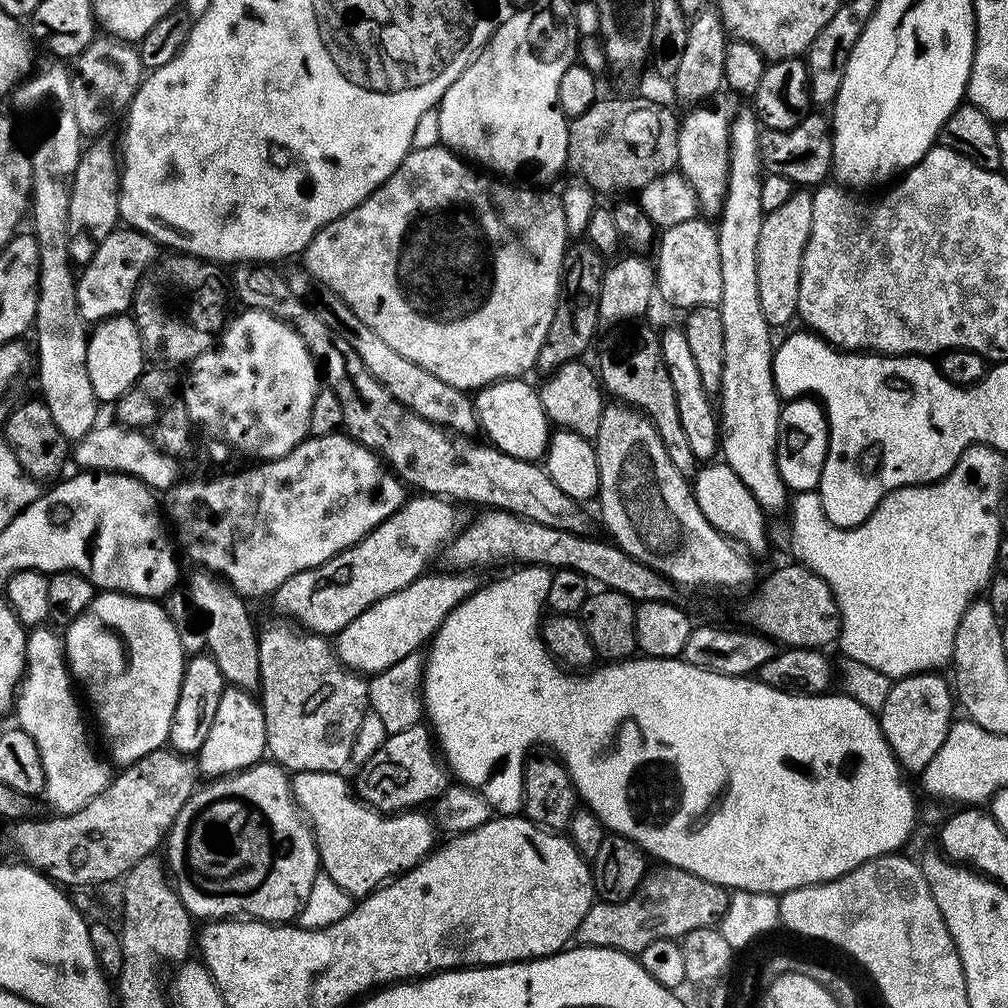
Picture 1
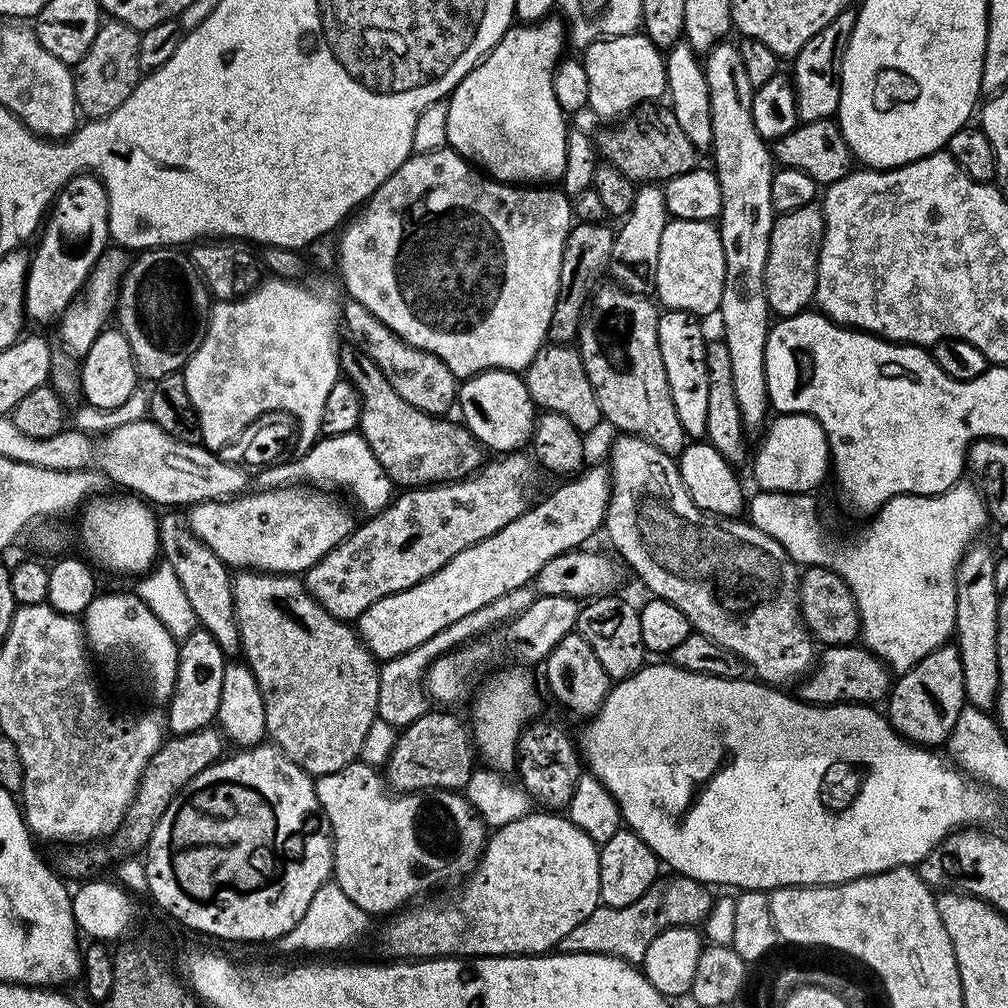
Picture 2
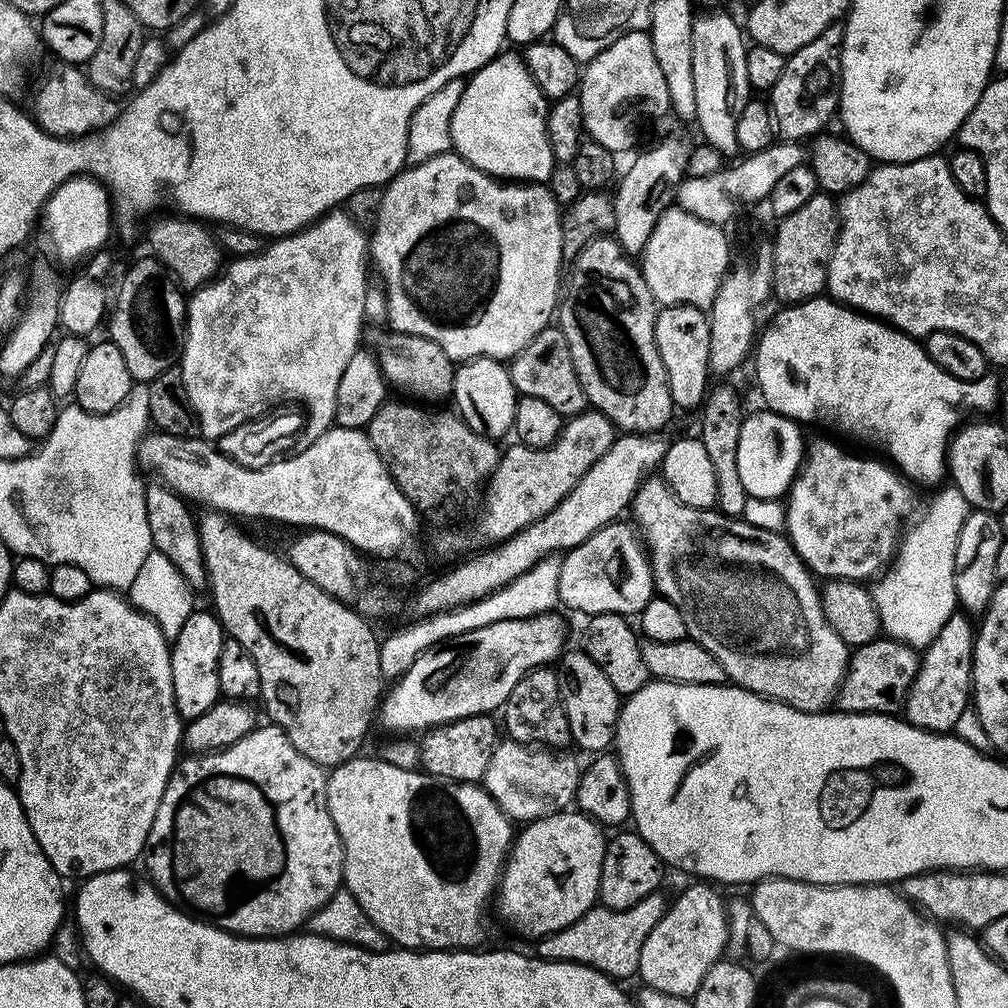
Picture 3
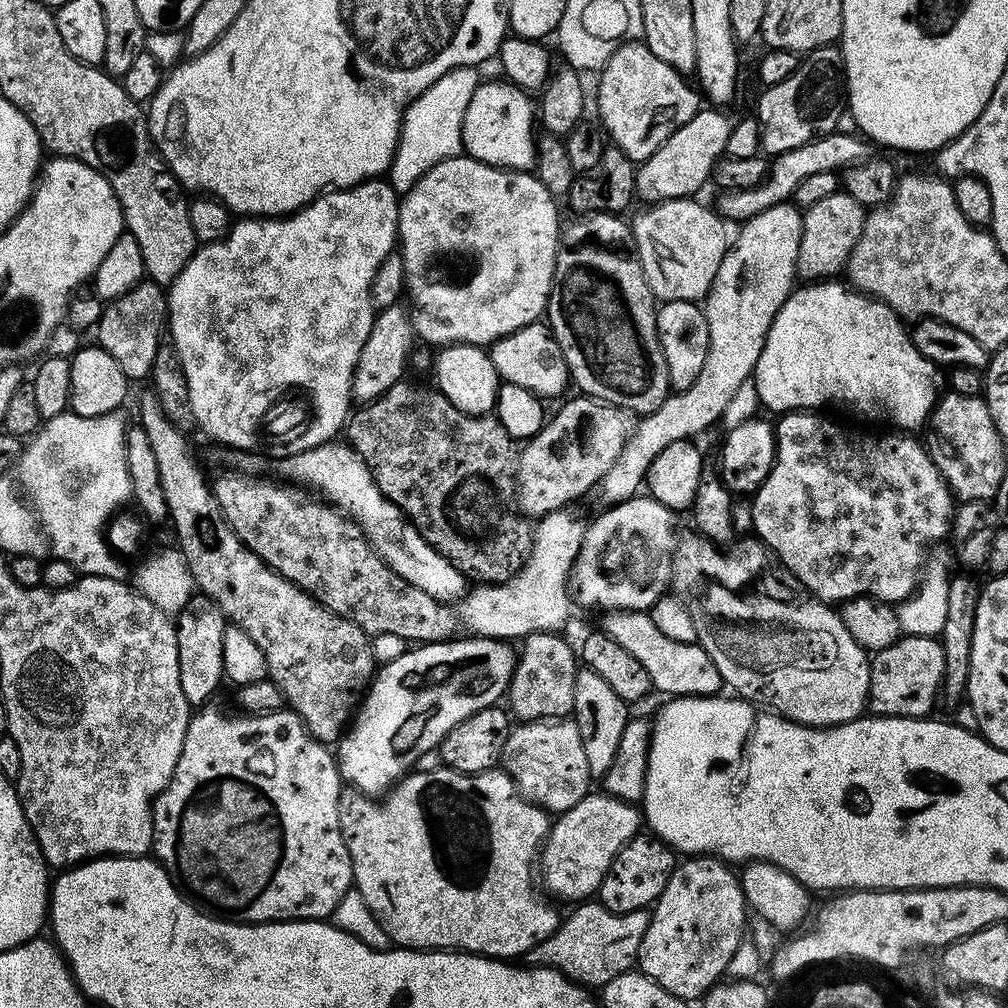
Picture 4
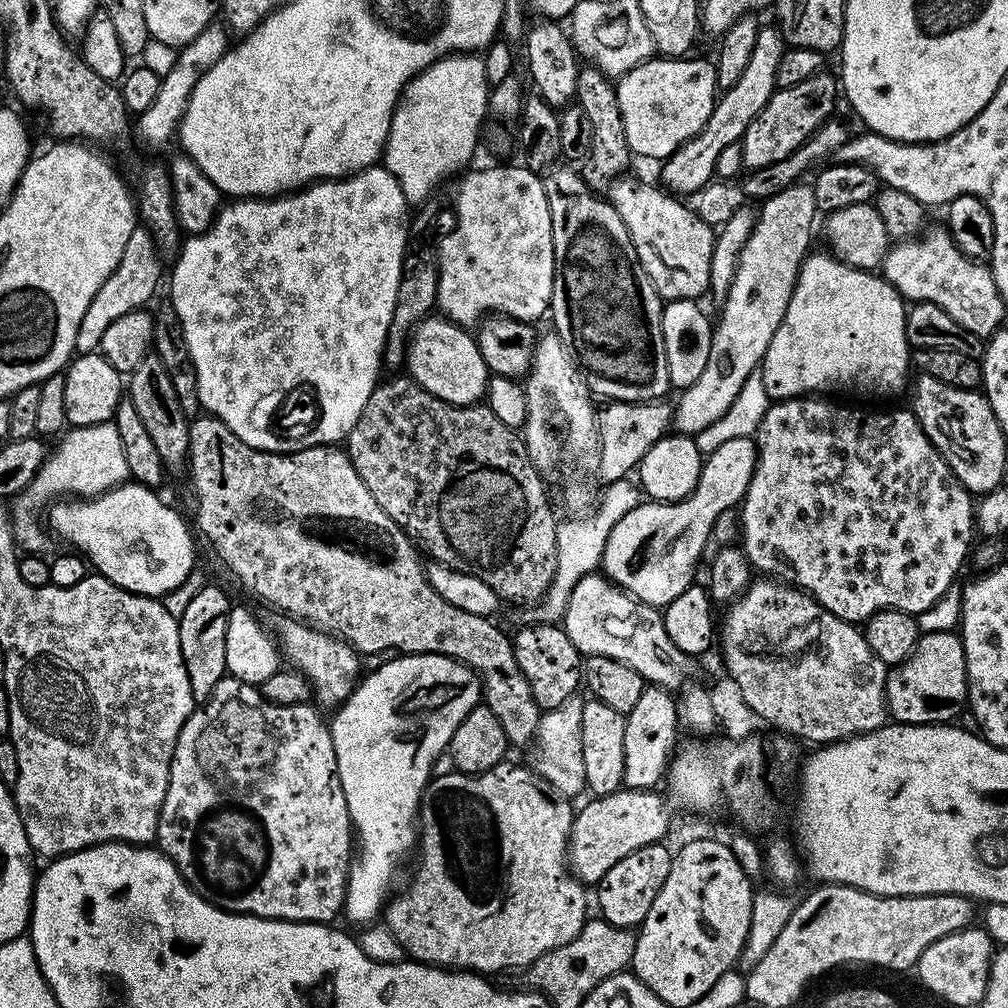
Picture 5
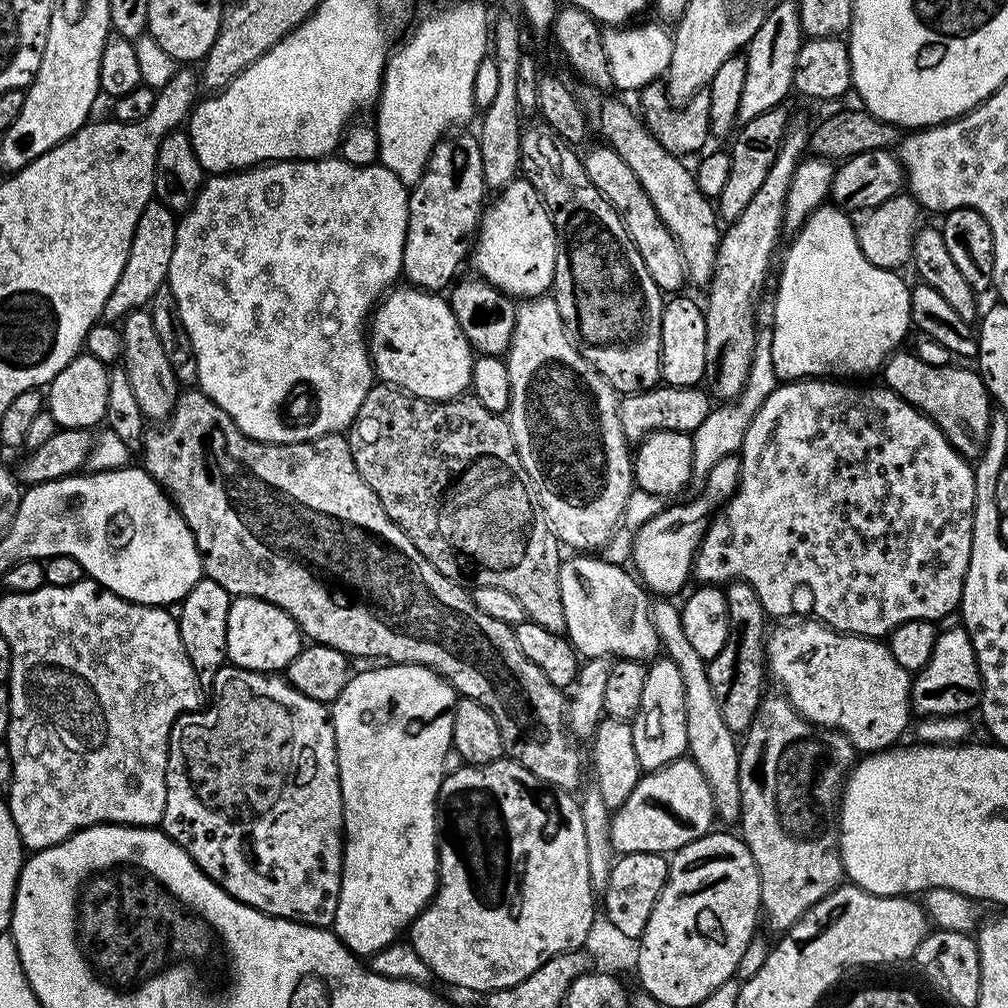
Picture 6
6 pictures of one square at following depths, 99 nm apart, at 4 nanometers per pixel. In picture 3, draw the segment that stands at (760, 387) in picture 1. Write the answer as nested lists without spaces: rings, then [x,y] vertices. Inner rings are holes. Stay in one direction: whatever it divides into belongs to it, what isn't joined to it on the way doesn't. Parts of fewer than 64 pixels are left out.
[[[704,12],[692,22],[694,98],[698,105],[695,127],[700,127],[703,143],[714,146],[724,157],[732,158],[740,143],[740,115],[746,110],[754,90],[746,75],[746,32],[728,12]]]

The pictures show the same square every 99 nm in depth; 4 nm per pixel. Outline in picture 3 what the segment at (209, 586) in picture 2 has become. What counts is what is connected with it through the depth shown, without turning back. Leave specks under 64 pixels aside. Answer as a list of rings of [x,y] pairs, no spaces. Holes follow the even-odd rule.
[[[159,478],[149,479],[145,483],[144,497],[146,498],[146,522],[150,525],[153,549],[166,554],[166,558],[170,558],[174,566],[178,566],[182,578],[186,578],[186,582],[193,590],[207,589],[208,571],[202,554],[200,525],[197,513],[194,514],[188,509],[191,508],[189,501],[179,496]]]

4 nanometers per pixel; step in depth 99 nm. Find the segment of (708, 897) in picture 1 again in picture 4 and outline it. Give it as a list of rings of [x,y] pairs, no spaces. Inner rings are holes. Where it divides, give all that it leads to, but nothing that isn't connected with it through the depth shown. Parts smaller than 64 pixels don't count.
[[[580,902],[573,908],[576,909],[569,916],[561,919],[554,935],[538,942],[538,946],[522,957],[523,963],[533,968],[554,968],[589,990],[603,989],[605,984],[618,978],[618,974],[629,971],[637,963],[649,913],[634,910],[630,914],[618,914],[599,902]]]

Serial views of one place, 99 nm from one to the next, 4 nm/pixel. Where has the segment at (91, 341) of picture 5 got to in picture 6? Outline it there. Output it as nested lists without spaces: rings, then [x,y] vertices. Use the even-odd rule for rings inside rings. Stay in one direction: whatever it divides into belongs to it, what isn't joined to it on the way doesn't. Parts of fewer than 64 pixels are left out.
[[[153,202],[146,206],[146,210],[142,210],[142,218],[138,218],[138,226],[134,226],[134,238],[130,242],[126,266],[122,266],[122,278],[118,278],[118,286],[114,286],[110,298],[106,298],[103,315],[105,321],[120,322],[134,311],[147,309],[156,291],[165,287],[170,258],[174,258],[177,223],[177,213],[165,204]]]

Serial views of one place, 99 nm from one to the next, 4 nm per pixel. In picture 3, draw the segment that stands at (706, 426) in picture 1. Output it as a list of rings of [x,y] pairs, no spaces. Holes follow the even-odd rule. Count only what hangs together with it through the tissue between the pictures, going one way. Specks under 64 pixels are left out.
[[[669,304],[661,307],[654,322],[654,338],[658,354],[662,354],[662,366],[666,366],[666,378],[670,386],[670,398],[677,409],[699,409],[710,391],[708,376],[710,369],[709,313],[703,308],[689,304]]]

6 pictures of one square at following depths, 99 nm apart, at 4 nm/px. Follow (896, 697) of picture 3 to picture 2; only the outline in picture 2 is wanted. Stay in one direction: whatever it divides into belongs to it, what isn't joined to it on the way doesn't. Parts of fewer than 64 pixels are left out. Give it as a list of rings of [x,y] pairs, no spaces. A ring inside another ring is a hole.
[[[834,644],[819,653],[811,672],[799,681],[799,699],[805,704],[862,704],[883,701],[894,683],[893,673],[873,652],[855,644]]]

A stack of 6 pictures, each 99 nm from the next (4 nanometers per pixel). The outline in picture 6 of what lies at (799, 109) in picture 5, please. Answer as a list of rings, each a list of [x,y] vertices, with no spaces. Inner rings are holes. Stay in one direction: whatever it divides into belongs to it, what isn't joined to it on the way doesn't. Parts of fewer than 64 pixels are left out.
[[[781,106],[766,110],[765,113],[739,125],[731,141],[733,144],[732,148],[730,147],[730,178],[726,178],[726,186],[718,197],[718,212],[723,219],[725,216],[725,221],[736,220],[738,214],[746,210],[750,198],[754,198],[754,193],[762,187],[766,174],[770,174],[770,166],[774,166],[774,158],[778,154],[780,143],[784,141],[784,136],[790,127],[786,109],[787,107]]]

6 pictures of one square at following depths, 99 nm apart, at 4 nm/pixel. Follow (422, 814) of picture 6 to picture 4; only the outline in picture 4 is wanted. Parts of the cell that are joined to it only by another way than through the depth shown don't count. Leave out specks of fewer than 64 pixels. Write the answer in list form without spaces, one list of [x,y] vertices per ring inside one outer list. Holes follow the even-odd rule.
[[[472,634],[469,640],[453,638],[424,642],[412,646],[409,652],[396,656],[384,669],[375,673],[366,695],[345,735],[338,741],[340,774],[353,789],[373,798],[387,793],[397,782],[415,769],[422,754],[439,749],[444,736],[470,714],[491,708],[508,691],[508,683],[516,665],[517,653],[511,643],[494,640],[488,634]]]

